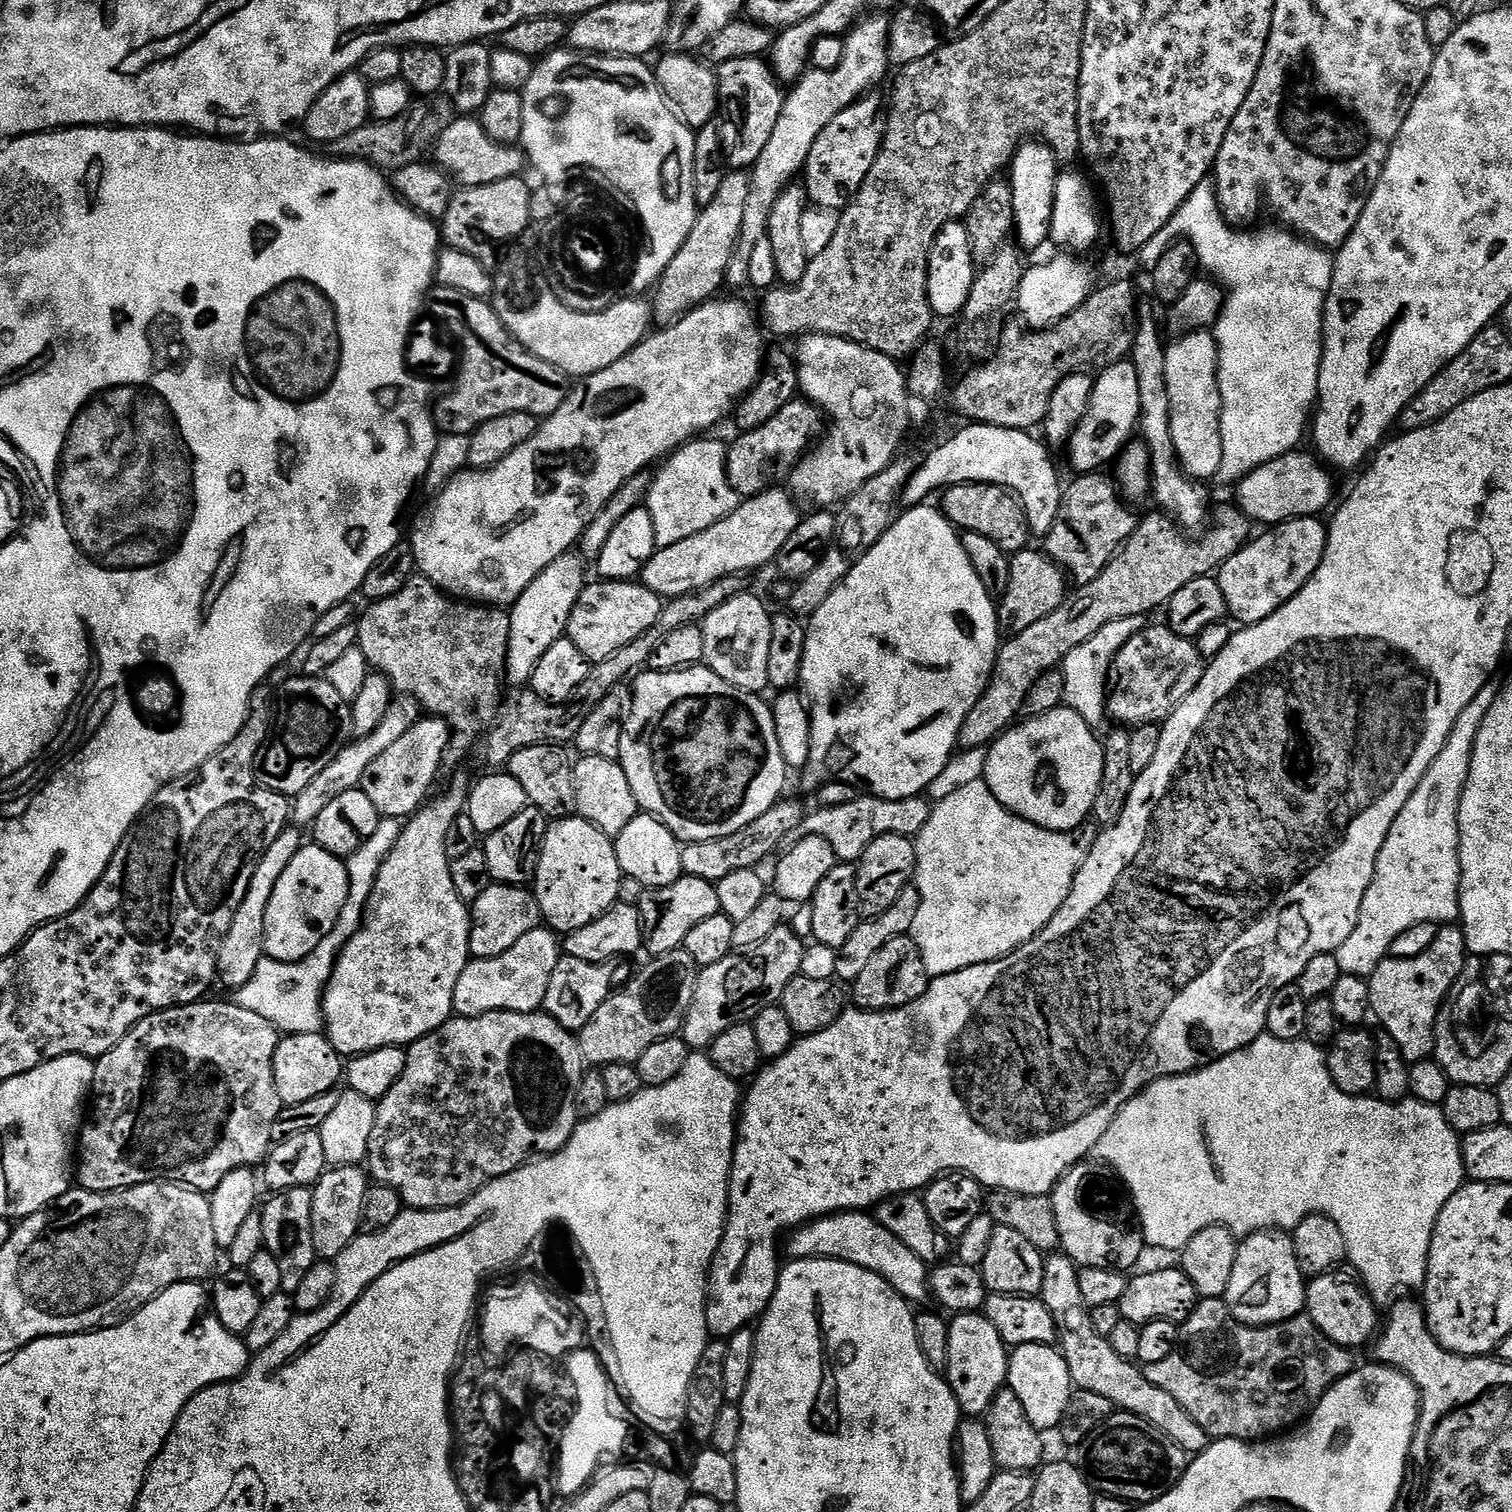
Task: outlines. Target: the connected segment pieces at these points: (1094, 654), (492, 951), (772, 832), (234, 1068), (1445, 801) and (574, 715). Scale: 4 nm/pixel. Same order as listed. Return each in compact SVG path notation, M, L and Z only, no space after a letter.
M1143 616L1134 618L1118 618L1118 622L1110 622L1110 626L1102 626L1094 638L1082 642L1082 646L1074 646L1064 660L1064 704L1078 713L1085 722L1093 726L1105 723L1108 714L1108 671L1112 668L1112 660L1122 650L1126 642L1134 634L1138 634L1146 626Z
M492 883L482 893L482 898L471 901L472 933L470 934L470 953L477 960L494 958L506 954L518 938L530 934L530 930L541 927L542 917L536 901L535 891L519 884Z
M788 799L777 800L774 806L770 806L770 810L766 810L766 814L762 814L762 818L754 818L754 822L742 826L742 830L734 830L734 834L726 834L726 838L685 843L680 849L683 875L715 882L726 878L726 874L734 874L734 870L759 869L760 863L787 841L790 830L798 830L802 819L800 804Z
M205 998L194 1004L183 1004L180 1008L167 1008L164 1012L155 1012L153 1016L147 1016L146 1019L135 1024L134 1027L124 1035L122 1042L118 1042L118 1046L114 1046L114 1050L110 1050L106 1055L99 1057L99 1059L95 1061L96 1069L94 1070L94 1082L90 1089L90 1115L83 1121L78 1137L79 1187L90 1190L91 1192L120 1192L123 1188L133 1188L139 1184L175 1182L178 1184L185 1184L187 1188L195 1188L197 1192L210 1194L218 1186L218 1182L222 1182L222 1178L226 1178L226 1174L230 1174L239 1168L252 1168L253 1166L263 1165L264 1161L267 1160L269 1151L273 1147L272 1127L282 1107L280 1099L278 1098L278 1086L274 1086L274 1050L280 1044L282 1039L281 1033L273 1024L266 1022L266 1018L262 1018L262 1014L254 1014L254 1010L246 1010L238 1002L223 1004L220 1000L212 999L213 998Z
M1490 682L1478 690L1474 702L1458 714L1458 722L1454 722L1454 730L1442 746L1438 758L1426 770L1422 782L1410 794L1406 806L1394 818L1394 826L1386 834L1386 842L1382 842L1382 850L1376 859L1374 878L1362 898L1362 910L1358 914L1358 926L1354 926L1354 934L1342 942L1335 950L1336 961L1341 973L1345 976L1372 975L1372 971L1384 960L1389 959L1394 938L1398 934L1406 934L1410 926L1418 926L1422 922L1430 922L1437 926L1448 926L1460 920L1460 831L1458 830L1458 810L1466 778L1470 774L1470 758L1474 750L1474 742L1478 738L1478 730L1490 710L1494 706L1501 685Z
M414 574L398 590L398 594L392 594L390 598L369 603L368 609L361 611L358 616L356 629L358 638L356 643L366 654L366 662L369 669L378 671L392 683L393 689L400 696L411 696L421 709L429 716L436 716L439 720L448 723L452 729L452 743L446 757L447 763L460 764L468 756L468 751L475 744L484 740L484 748L488 751L488 760L492 764L507 765L508 759L518 750L526 746L538 746L539 744L567 745L575 741L578 730L582 730L582 722L590 718L592 710L602 702L616 688L621 687L628 675L639 673L651 661L652 652L662 642L670 630L678 630L678 626L687 624L700 624L710 614L710 610L718 610L722 602L730 602L730 598L740 595L745 591L745 577L727 576L718 578L710 586L706 586L697 592L691 592L685 596L671 597L660 611L660 617L656 627L646 630L630 646L622 646L610 654L610 658L602 658L602 662L591 665L586 674L586 682L574 690L574 694L565 704L547 704L538 694L531 690L520 690L517 696L508 696L504 700L504 688L506 689L506 654L510 642L510 615L503 607L485 606L475 602L461 602L440 591L440 587L430 582L426 577Z

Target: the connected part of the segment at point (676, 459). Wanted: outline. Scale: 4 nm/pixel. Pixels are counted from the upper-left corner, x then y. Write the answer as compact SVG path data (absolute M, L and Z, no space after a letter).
M693 438L681 444L663 461L660 473L651 477L646 497L650 518L654 518L654 538L657 548L674 546L682 538L690 538L726 518L740 504L741 497L732 489L724 472L728 444L720 440Z

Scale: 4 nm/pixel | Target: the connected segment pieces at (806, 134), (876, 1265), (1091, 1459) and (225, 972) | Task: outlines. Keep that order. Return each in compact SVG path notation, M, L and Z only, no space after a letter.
M865 15L853 24L843 37L842 62L838 62L834 70L812 68L791 85L792 92L790 88L785 95L782 114L778 114L778 123L774 125L774 134L770 134L770 142L766 142L762 154L758 154L756 163L750 168L752 190L757 197L775 202L781 192L792 184L791 180L795 176L797 179L803 173L804 163L808 160L818 134L822 134L822 130L826 130L826 126L830 126L830 122L834 122L834 118L838 118L842 110L846 110L854 101L865 95L871 89L868 88L871 84L878 83L890 71L889 27L890 20L887 15Z
M867 1211L835 1212L832 1216L823 1216L808 1224L792 1229L787 1233L782 1244L782 1252L788 1260L837 1260L850 1262L854 1266L862 1266L874 1274L878 1274L890 1287L909 1302L928 1300L929 1265L913 1254L903 1242L898 1242L886 1226L876 1220L875 1215Z
M1119 1410L1080 1443L1075 1456L1074 1463L1088 1479L1093 1493L1122 1498L1133 1506L1153 1504L1166 1495L1190 1463L1186 1453L1150 1422Z
M289 826L283 834L274 838L270 846L260 857L254 878L250 878L250 886L246 886L246 898L242 898L242 906L234 914L234 922L230 922L230 930L226 938L222 938L222 946L218 950L218 966L216 978L219 987L238 990L246 986L246 982L254 976L258 962L265 959L264 939L266 938L266 906L270 906L270 894L274 894L274 886L278 886L278 878L282 878L282 870L290 866L294 854L302 847L300 836L295 827Z

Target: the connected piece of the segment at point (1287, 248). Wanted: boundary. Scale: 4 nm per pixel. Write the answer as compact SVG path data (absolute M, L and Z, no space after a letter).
M1211 179L1204 180L1196 189L1194 194L1176 212L1176 217L1171 220L1163 230L1165 237L1172 242L1183 238L1187 243L1194 246L1194 250L1200 259L1200 267L1211 279L1215 280L1221 288L1226 290L1224 298L1224 309L1216 320L1214 335L1216 337L1216 349L1218 350L1218 386L1222 398L1222 414L1220 415L1220 433L1222 434L1222 466L1218 477L1219 483L1235 486L1239 484L1246 474L1250 474L1258 466L1270 462L1274 458L1284 456L1288 452L1297 451L1300 439L1305 439L1306 429L1310 424L1310 417L1318 404L1318 374L1320 373L1320 359L1324 349L1324 303L1330 290L1330 282L1334 274L1334 256L1327 248L1322 248L1312 241L1301 238L1297 233L1283 227L1260 228L1257 232L1252 230L1241 230L1233 226L1226 219L1222 211L1220 199L1216 196L1216 186Z

